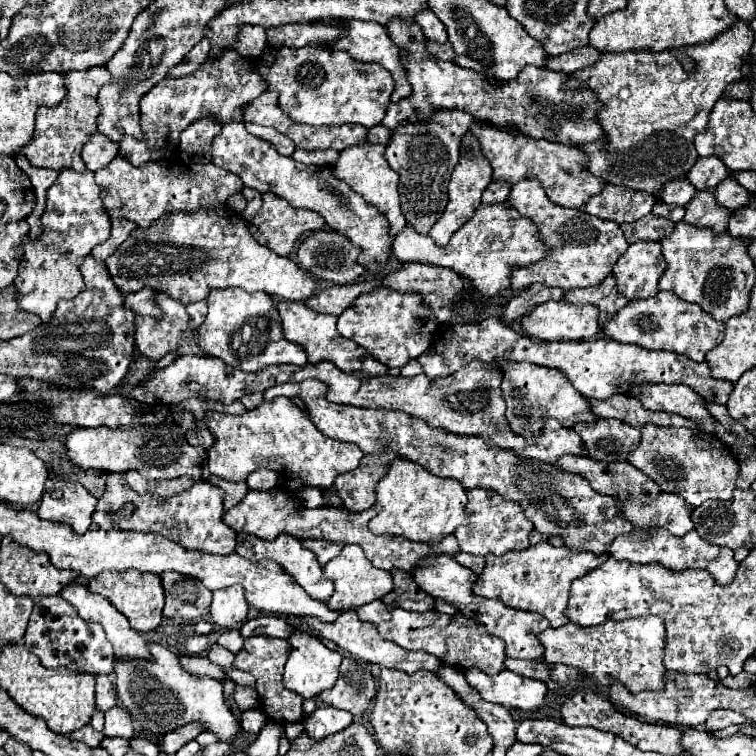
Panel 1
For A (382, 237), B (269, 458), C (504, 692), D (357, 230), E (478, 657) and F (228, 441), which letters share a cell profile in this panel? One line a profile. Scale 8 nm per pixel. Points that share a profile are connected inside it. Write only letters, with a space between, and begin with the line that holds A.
A D
B F
C
E

